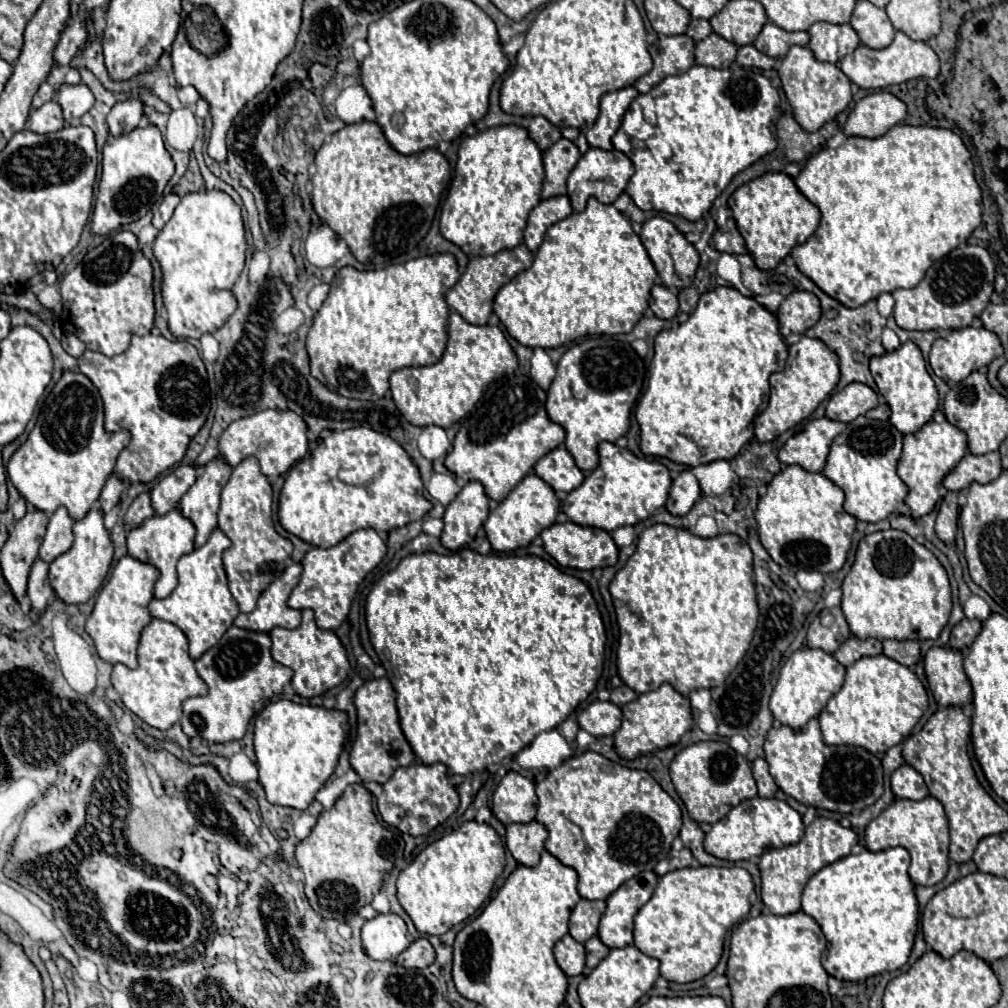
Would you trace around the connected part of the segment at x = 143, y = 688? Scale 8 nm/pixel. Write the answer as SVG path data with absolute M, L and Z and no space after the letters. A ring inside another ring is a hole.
M159 618L151 620L151 624L141 634L137 658L139 658L137 670L131 670L121 663L115 664L111 682L121 696L121 702L143 722L159 730L167 730L169 726L179 722L183 700L207 694L207 684L197 674L193 658L189 656L187 636L175 624Z

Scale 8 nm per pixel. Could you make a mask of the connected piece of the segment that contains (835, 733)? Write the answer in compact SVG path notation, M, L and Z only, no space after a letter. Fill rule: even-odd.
M885 654L863 656L847 668L843 688L819 714L823 740L833 746L855 744L867 748L871 754L883 754L913 730L927 706L929 698L925 686L915 672Z

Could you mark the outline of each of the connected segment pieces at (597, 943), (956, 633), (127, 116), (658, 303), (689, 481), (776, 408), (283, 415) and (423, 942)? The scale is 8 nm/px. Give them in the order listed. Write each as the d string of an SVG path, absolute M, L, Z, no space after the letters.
M599 936L587 940L585 950L587 950L587 968L595 968L609 954L609 948L599 940Z
M963 618L959 624L953 626L953 632L951 632L951 640L949 644L957 650L967 650L971 646L971 642L977 638L981 630L981 620L969 620L969 618Z
M133 96L129 100L123 100L123 102L117 102L109 116L107 116L107 124L109 124L109 134L111 136L119 136L123 132L131 132L133 128L141 126L145 120L143 116L143 102Z
M655 284L655 286L651 288L649 306L651 306L651 310L655 312L655 316L667 318L667 320L673 318L675 312L677 312L677 308L679 308L677 296L675 296L669 288L665 288L663 284Z
M683 470L673 480L671 494L665 508L675 516L683 516L691 510L691 506L697 502L699 496L701 496L701 488L699 488L699 482L695 480L695 474L691 470Z
M801 336L799 342L789 346L789 358L783 372L771 376L771 398L767 408L755 420L755 438L759 442L769 442L781 432L799 424L803 418L809 418L815 408L831 396L833 388L839 382L839 358L823 340Z
M261 410L253 416L239 418L229 424L229 428L219 438L219 454L231 464L237 466L247 456L257 456L261 462L261 472L265 476L285 474L297 460L309 450L309 440L305 448L305 420L295 412L279 410Z
M427 938L415 940L405 952L399 954L397 964L405 968L427 968L435 960L435 950Z

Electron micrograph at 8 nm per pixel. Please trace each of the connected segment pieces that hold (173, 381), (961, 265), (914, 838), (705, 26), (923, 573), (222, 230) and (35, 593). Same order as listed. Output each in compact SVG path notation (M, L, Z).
M161 334L133 336L129 348L119 356L103 356L101 352L87 350L79 358L79 370L99 388L105 404L105 430L117 432L127 428L131 432L131 442L117 458L115 474L127 482L151 482L163 470L175 466L191 442L191 438L205 424L209 414L209 386L205 364L197 354L197 348L185 340L167 340Z
M961 244L947 256L937 260L925 274L925 278L911 290L895 290L895 322L905 330L947 330L965 328L977 318L989 304L995 284L995 262L991 254L973 244Z
M927 796L919 802L897 798L891 806L887 806L875 820L869 822L863 842L869 850L879 852L893 846L903 846L911 854L909 876L915 884L935 886L941 882L949 870L949 822L943 810L943 804L933 796Z
M691 20L689 28L687 28L687 36L691 36L695 42L707 38L711 32L713 32L713 28L711 28L709 20Z
M901 530L867 534L843 580L841 608L857 638L929 640L937 638L951 614L951 584L931 550Z
M201 190L189 192L181 198L171 220L163 226L155 238L153 252L163 268L163 304L169 314L169 330L175 338L199 338L205 332L215 332L221 328L231 312L237 308L233 296L215 296L219 290L231 290L237 282L245 264L245 228L241 220L241 210L223 190Z
M35 560L29 572L29 600L31 600L31 608L35 614L41 614L45 610L45 606L51 602L53 598L53 588L47 582L47 572L49 572L49 564L43 560Z

